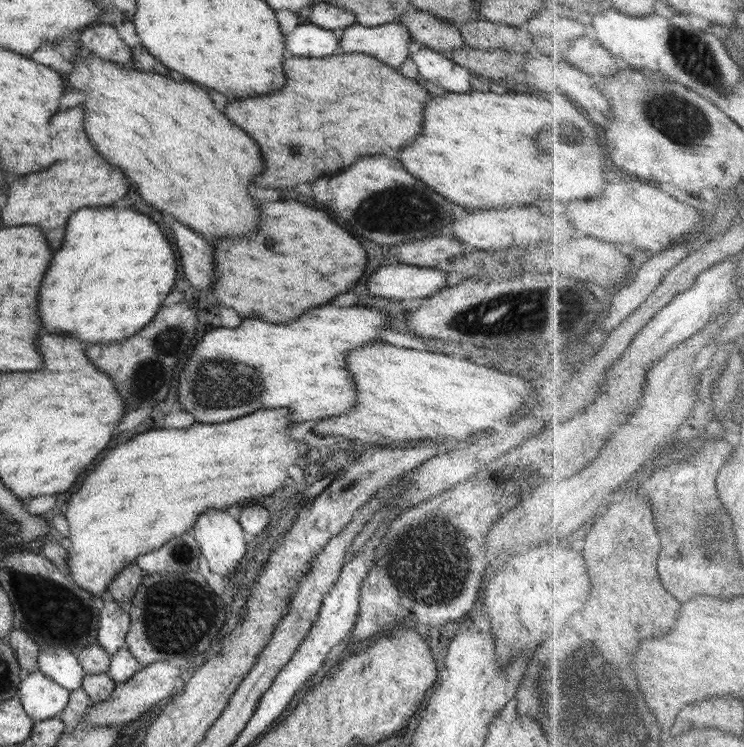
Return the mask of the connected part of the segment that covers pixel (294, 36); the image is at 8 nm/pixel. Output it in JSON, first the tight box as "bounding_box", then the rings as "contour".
{"bounding_box":[286,22,342,58],"contour":[[[306,22],[302,26],[296,26],[290,34],[286,34],[286,50],[292,52],[292,56],[324,58],[342,52],[338,41],[340,40],[333,31]]]}

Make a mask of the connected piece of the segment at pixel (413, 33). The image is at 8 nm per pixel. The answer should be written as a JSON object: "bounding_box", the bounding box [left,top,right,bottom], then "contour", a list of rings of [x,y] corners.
{"bounding_box":[400,11,467,54],"contour":[[[424,11],[404,13],[400,22],[406,26],[412,42],[420,42],[432,50],[441,50],[445,54],[467,47],[457,26],[433,14]]]}

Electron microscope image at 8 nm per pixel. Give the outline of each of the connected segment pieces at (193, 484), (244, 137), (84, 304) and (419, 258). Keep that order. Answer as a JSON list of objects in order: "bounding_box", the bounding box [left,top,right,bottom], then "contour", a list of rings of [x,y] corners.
[{"bounding_box":[64,409,310,601],"contour":[[[286,409],[258,410],[223,423],[195,422],[186,430],[150,430],[110,450],[98,462],[98,470],[92,468],[78,492],[68,500],[68,508],[64,512],[70,526],[67,576],[99,601],[120,570],[134,563],[140,554],[152,552],[160,548],[162,542],[168,542],[192,528],[202,510],[250,504],[260,496],[272,494],[276,488],[291,486],[289,470],[295,465],[300,467],[298,457],[306,456],[310,448],[304,442],[286,436],[286,429],[294,425],[288,417],[290,414]]]},{"bounding_box":[68,49,262,244],"contour":[[[80,49],[80,55],[74,60],[76,66],[68,74],[68,84],[86,98],[82,102],[84,130],[94,150],[98,150],[98,154],[110,164],[118,166],[150,206],[186,222],[186,226],[198,230],[198,234],[208,242],[214,244],[218,238],[252,234],[258,226],[258,210],[256,202],[248,194],[248,186],[262,170],[258,144],[222,112],[214,110],[214,102],[204,88],[190,82],[176,82],[168,76],[142,72],[131,66],[122,67],[88,49]]]},{"bounding_box":[38,208,176,344],"contour":[[[82,208],[82,210],[76,210],[68,224],[66,224],[66,236],[64,236],[64,244],[60,250],[54,252],[54,258],[46,270],[46,276],[42,280],[42,286],[40,286],[40,292],[38,292],[38,316],[42,320],[42,328],[50,334],[64,334],[64,336],[72,336],[72,338],[78,338],[82,342],[88,342],[88,344],[111,344],[112,342],[122,342],[126,338],[134,336],[137,332],[142,330],[146,324],[150,324],[150,320],[154,319],[156,312],[160,310],[164,298],[170,294],[172,286],[174,286],[174,280],[176,280],[176,258],[174,258],[174,252],[172,252],[172,246],[170,242],[166,240],[166,236],[162,234],[162,230],[158,228],[158,224],[132,210],[132,208]]]},{"bounding_box":[392,236,464,268],"contour":[[[430,236],[422,240],[406,240],[392,248],[392,258],[400,264],[435,268],[440,260],[452,260],[452,256],[464,254],[464,244],[448,236]]]}]

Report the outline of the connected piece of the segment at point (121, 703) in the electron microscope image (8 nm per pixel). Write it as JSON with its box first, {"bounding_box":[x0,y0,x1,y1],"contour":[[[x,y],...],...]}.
{"bounding_box":[80,662,181,726],"contour":[[[154,662],[148,666],[142,666],[132,678],[123,684],[116,684],[112,695],[99,703],[93,704],[84,711],[84,719],[80,721],[82,724],[90,724],[90,726],[123,726],[127,723],[137,720],[150,710],[151,706],[166,703],[175,696],[174,689],[176,682],[181,678],[181,670],[178,666],[172,666],[164,662]]]}

